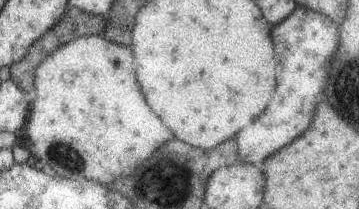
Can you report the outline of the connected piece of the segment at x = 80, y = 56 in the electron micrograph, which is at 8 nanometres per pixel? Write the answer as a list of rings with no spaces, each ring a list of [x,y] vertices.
[[[97,34],[82,35],[55,49],[35,71],[35,91],[25,125],[32,143],[32,155],[43,165],[50,165],[59,176],[94,180],[105,186],[116,186],[120,177],[132,173],[168,139],[172,131],[146,103],[134,73],[134,57],[130,47],[122,47]]]

